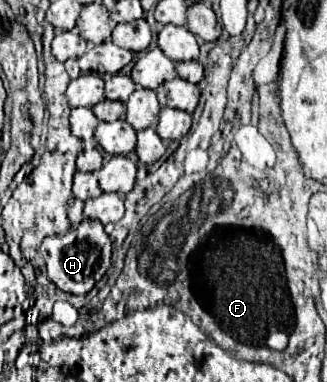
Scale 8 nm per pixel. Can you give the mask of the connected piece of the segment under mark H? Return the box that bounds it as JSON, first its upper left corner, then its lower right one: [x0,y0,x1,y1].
[29,219,111,295]

